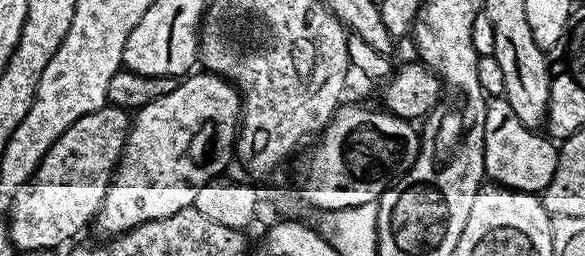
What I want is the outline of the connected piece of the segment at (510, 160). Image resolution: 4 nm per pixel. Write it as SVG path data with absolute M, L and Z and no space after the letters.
M494 96L487 101L484 124L484 164L486 178L507 190L524 190L541 193L552 180L556 166L557 145L545 135L523 124L504 96Z

